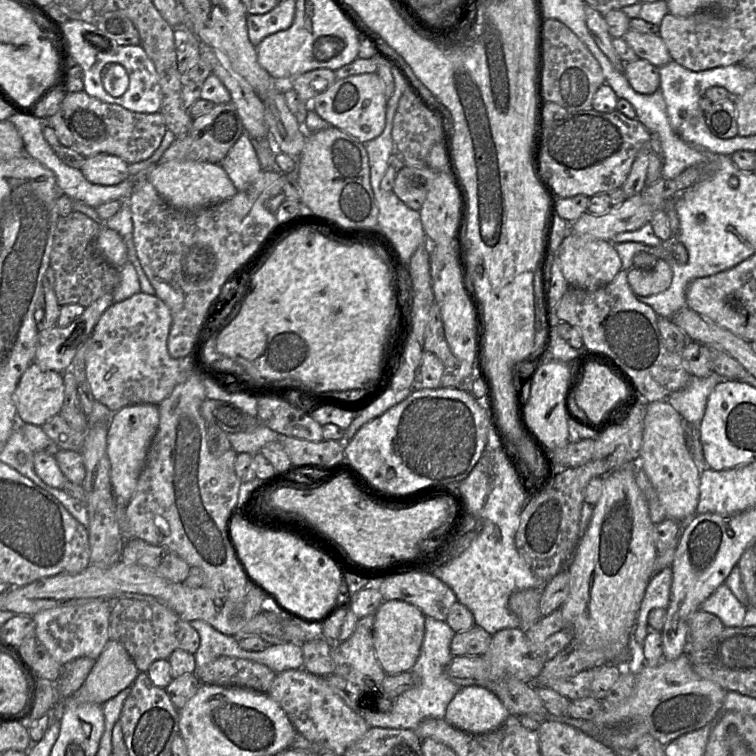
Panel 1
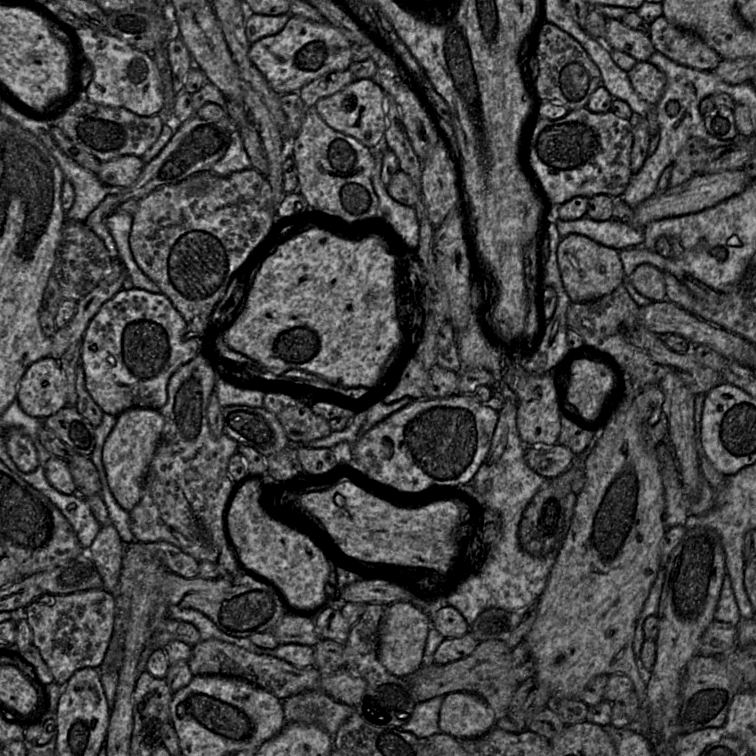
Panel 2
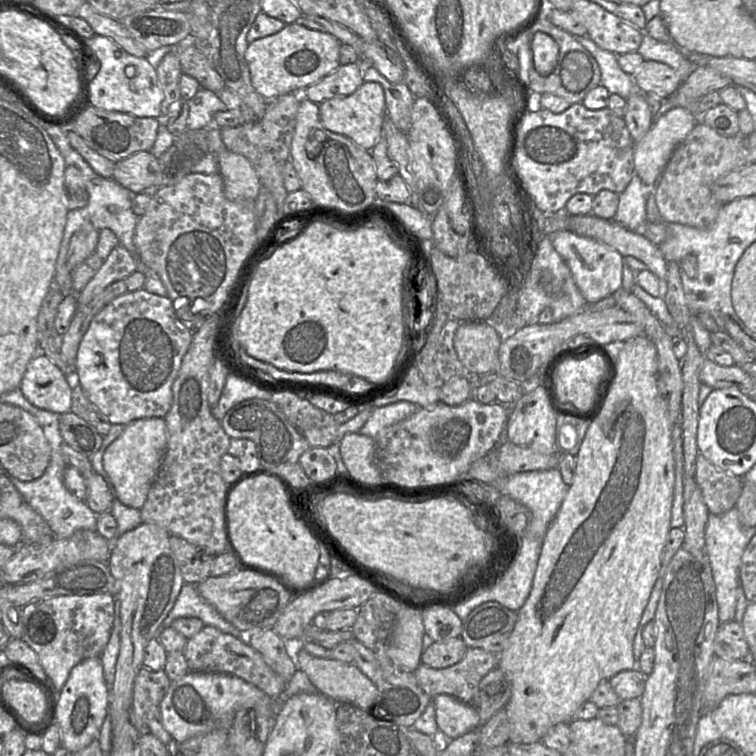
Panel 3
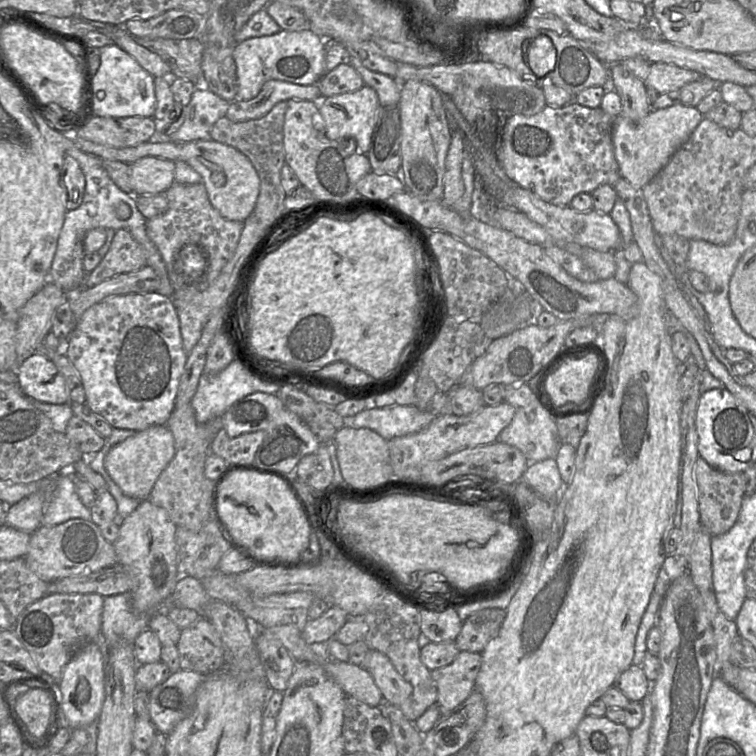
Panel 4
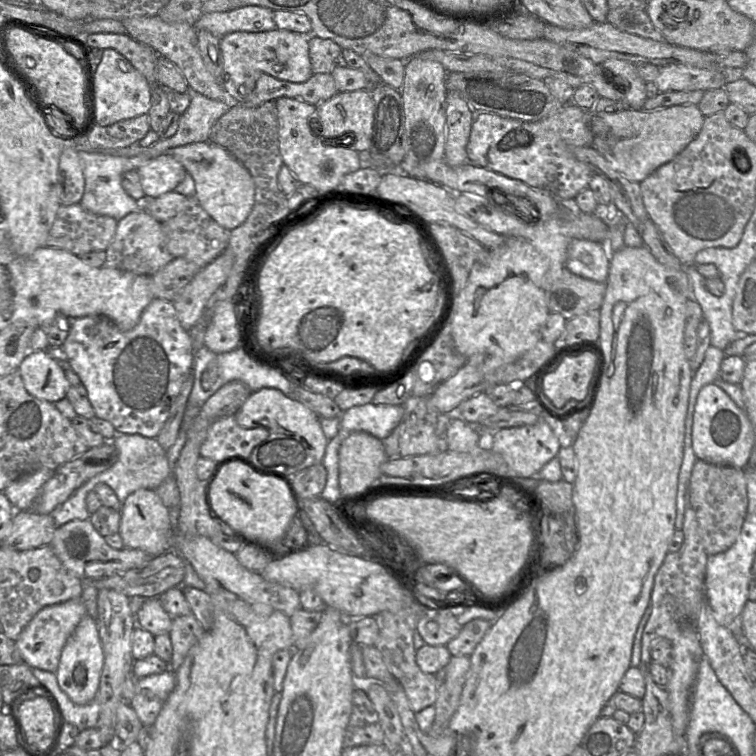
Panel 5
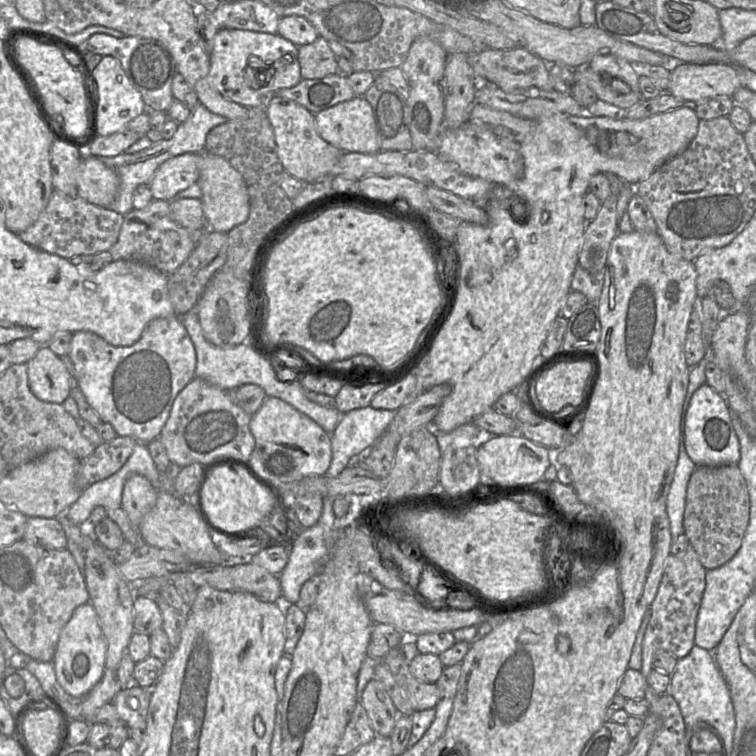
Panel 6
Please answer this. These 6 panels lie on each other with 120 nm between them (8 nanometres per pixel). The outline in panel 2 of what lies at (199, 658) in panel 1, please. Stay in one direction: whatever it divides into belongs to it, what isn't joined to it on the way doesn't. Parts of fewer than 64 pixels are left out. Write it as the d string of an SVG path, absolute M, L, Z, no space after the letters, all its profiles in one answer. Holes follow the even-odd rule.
M170 608L166 617L193 624L199 630L201 640L217 639L234 644L244 649L245 647L250 647L251 649L255 648L255 645L249 638L238 638L226 634L220 630L210 618L198 610L187 608Z

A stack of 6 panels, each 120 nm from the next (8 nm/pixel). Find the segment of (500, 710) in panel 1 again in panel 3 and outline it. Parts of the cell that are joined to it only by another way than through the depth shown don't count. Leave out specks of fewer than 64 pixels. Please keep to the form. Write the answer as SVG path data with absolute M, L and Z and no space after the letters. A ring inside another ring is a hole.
M437 695L432 701L438 730L444 733L449 741L475 730L480 725L477 709L456 697Z

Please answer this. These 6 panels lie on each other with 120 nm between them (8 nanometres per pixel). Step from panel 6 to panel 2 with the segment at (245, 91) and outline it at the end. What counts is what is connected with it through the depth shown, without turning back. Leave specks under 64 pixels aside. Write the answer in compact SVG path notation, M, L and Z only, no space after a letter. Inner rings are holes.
M291 16L278 33L252 43L249 58L279 95L298 92L314 79L330 72L347 70L352 62L351 43L330 23L317 23Z

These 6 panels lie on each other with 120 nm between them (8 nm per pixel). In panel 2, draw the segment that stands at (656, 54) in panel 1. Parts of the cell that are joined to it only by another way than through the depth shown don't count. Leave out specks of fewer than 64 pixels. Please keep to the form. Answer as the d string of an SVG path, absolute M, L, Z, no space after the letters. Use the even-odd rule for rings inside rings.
M606 18L604 44L609 49L625 52L638 62L646 62L656 51L648 34L625 26L621 20Z

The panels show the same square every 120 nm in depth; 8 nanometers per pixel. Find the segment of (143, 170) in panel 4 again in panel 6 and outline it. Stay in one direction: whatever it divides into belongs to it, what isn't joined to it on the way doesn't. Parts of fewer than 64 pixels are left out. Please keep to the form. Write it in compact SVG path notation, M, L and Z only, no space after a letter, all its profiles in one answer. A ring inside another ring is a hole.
M185 153L166 160L156 170L148 186L154 200L171 201L177 194L198 182L201 169L201 155Z

